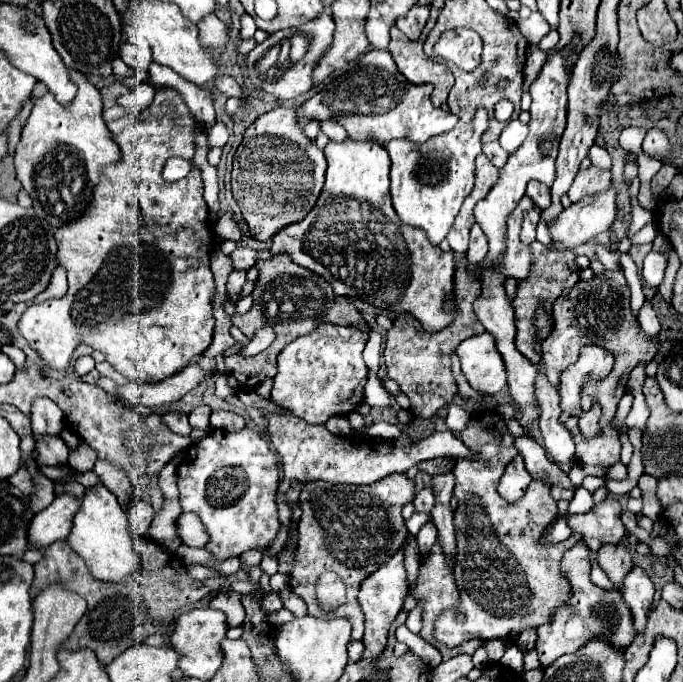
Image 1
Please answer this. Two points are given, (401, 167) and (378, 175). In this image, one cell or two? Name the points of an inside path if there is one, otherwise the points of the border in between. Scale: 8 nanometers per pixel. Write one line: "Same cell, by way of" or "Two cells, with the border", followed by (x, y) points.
Two cells, with the border (383, 145), (384, 150), (388, 152), (391, 158), (389, 191), (394, 210), (402, 222), (423, 229), (430, 242)

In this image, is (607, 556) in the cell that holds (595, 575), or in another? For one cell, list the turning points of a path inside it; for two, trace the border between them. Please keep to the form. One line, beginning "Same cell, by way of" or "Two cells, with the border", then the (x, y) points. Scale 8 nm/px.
Two cells, with the border (594, 558), (596, 562), (598, 562), (598, 564), (600, 565), (600, 568), (604, 570), (608, 578), (610, 579), (610, 581), (612, 581), (616, 588)

